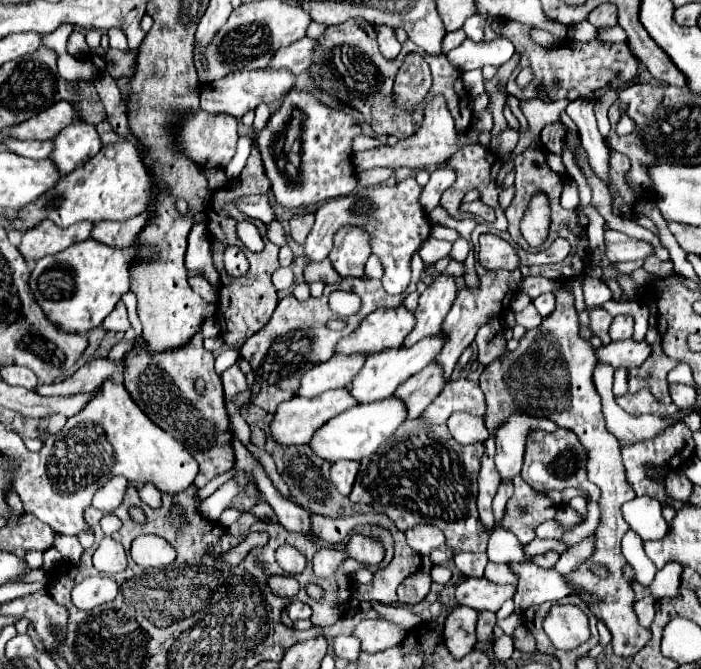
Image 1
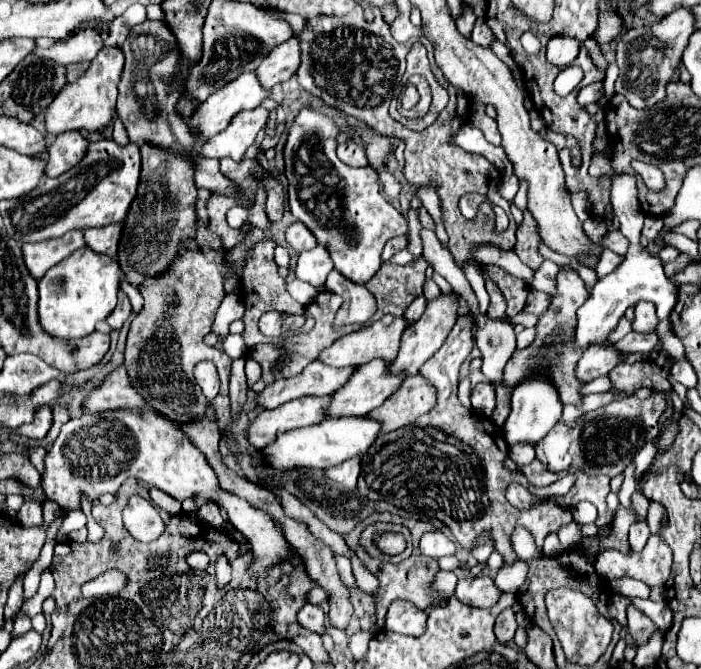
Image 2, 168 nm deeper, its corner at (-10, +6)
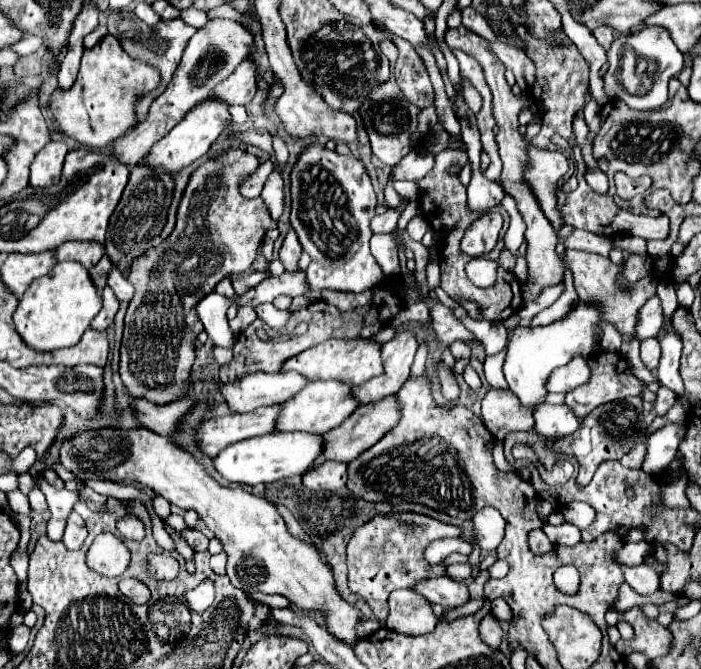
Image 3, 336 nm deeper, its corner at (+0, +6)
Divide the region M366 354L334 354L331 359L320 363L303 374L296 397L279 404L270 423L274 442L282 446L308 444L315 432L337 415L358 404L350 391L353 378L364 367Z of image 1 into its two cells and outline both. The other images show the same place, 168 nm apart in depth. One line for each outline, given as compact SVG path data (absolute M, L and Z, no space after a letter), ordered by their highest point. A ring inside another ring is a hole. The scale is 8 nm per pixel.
M334 354L328 361L316 365L316 367L309 369L309 371L303 374L296 396L312 398L321 395L324 391L350 386L355 375L364 367L367 358L368 356L366 354Z
M350 386L324 391L321 395L312 398L296 396L289 401L284 401L279 404L270 423L270 431L272 437L274 437L274 442L282 446L308 444L310 439L315 436L318 428L357 404L357 400L351 394Z

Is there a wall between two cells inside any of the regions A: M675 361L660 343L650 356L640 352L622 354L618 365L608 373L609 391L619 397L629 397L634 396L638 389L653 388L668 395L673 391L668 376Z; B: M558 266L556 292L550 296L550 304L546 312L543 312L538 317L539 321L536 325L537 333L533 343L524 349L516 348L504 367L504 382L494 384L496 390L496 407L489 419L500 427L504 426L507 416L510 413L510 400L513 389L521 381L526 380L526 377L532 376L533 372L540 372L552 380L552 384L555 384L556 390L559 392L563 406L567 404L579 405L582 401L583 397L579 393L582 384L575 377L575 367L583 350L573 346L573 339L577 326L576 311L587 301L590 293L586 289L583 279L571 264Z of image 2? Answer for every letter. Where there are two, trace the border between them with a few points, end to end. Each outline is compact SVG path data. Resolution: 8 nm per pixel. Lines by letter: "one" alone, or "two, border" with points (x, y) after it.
A: one
B: one

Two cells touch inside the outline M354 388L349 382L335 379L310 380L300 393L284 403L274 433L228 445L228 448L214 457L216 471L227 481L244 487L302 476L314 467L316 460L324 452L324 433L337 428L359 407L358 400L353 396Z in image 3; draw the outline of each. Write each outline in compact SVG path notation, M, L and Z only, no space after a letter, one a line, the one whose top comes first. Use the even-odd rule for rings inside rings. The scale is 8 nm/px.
M310 380L310 383L284 403L283 412L276 431L304 431L306 433L324 434L337 428L345 419L353 415L359 407L358 400L353 396L355 386L349 382L329 380Z
M275 430L274 433L228 445L228 448L214 457L214 466L227 481L244 487L281 482L281 480L302 476L308 472L324 452L324 447L324 434Z

